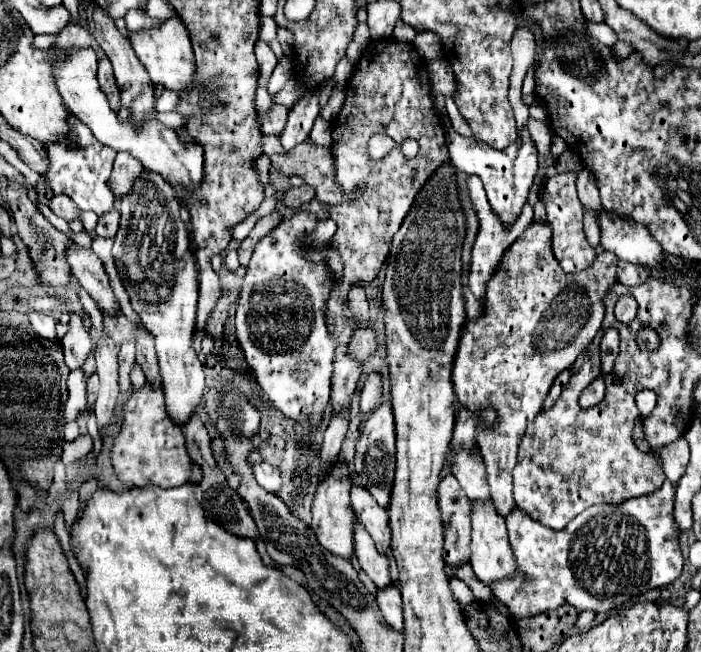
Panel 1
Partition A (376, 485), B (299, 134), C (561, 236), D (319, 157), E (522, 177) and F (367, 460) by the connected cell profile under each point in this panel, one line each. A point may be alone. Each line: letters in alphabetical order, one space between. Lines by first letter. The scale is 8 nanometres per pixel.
A F
B
C
D
E

